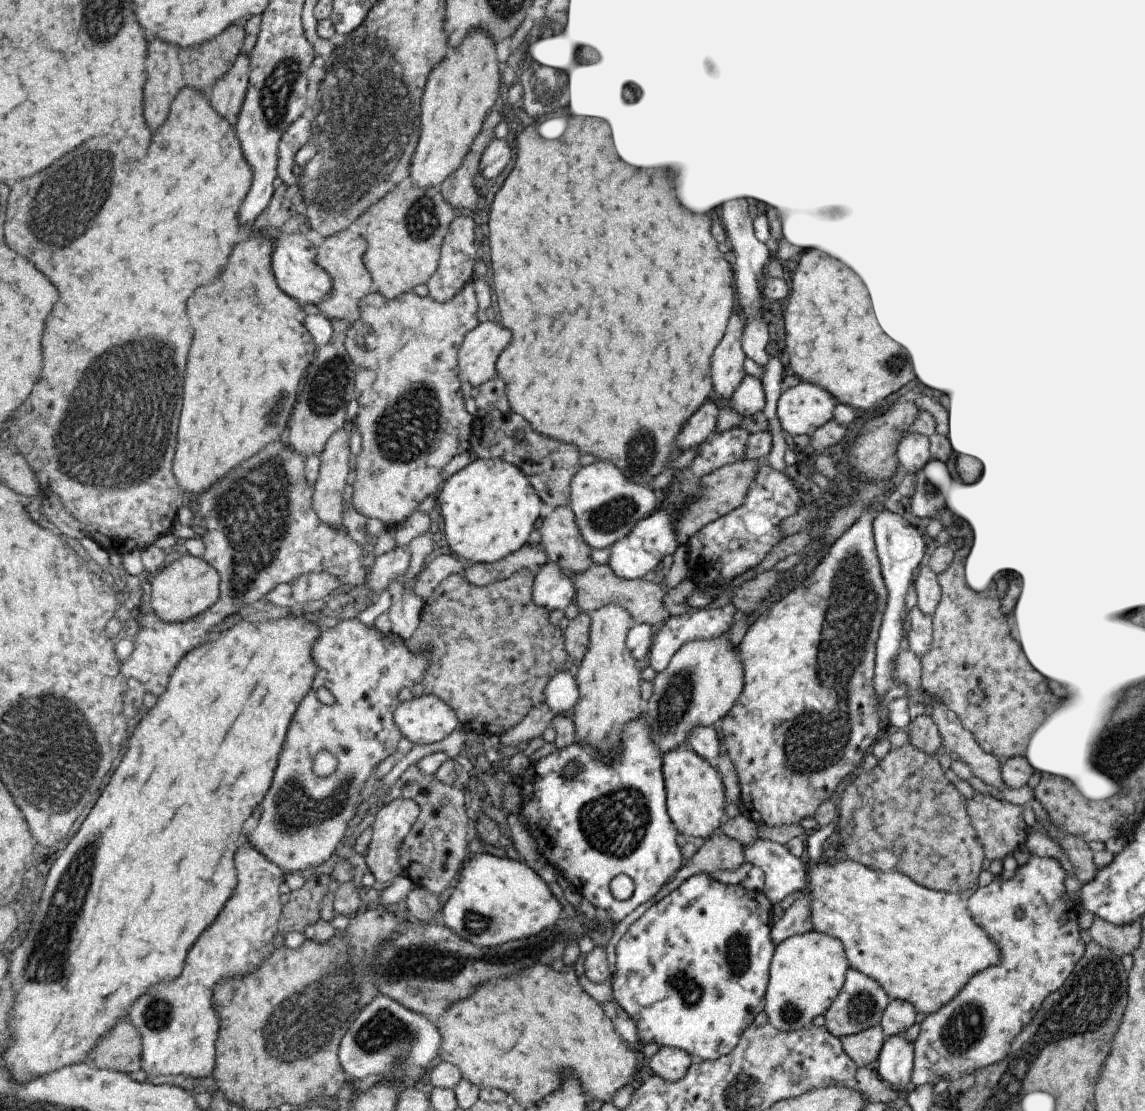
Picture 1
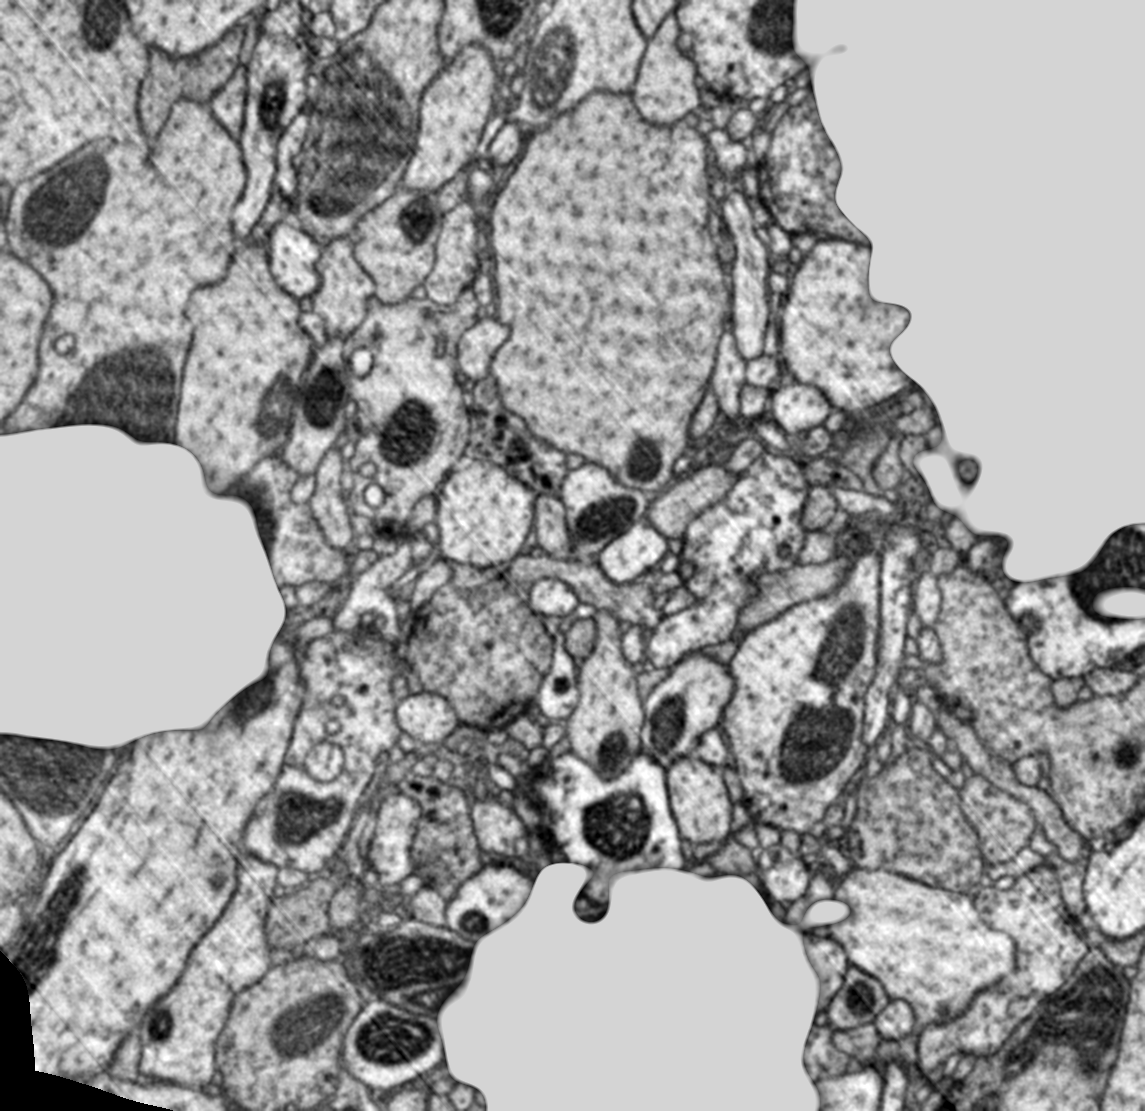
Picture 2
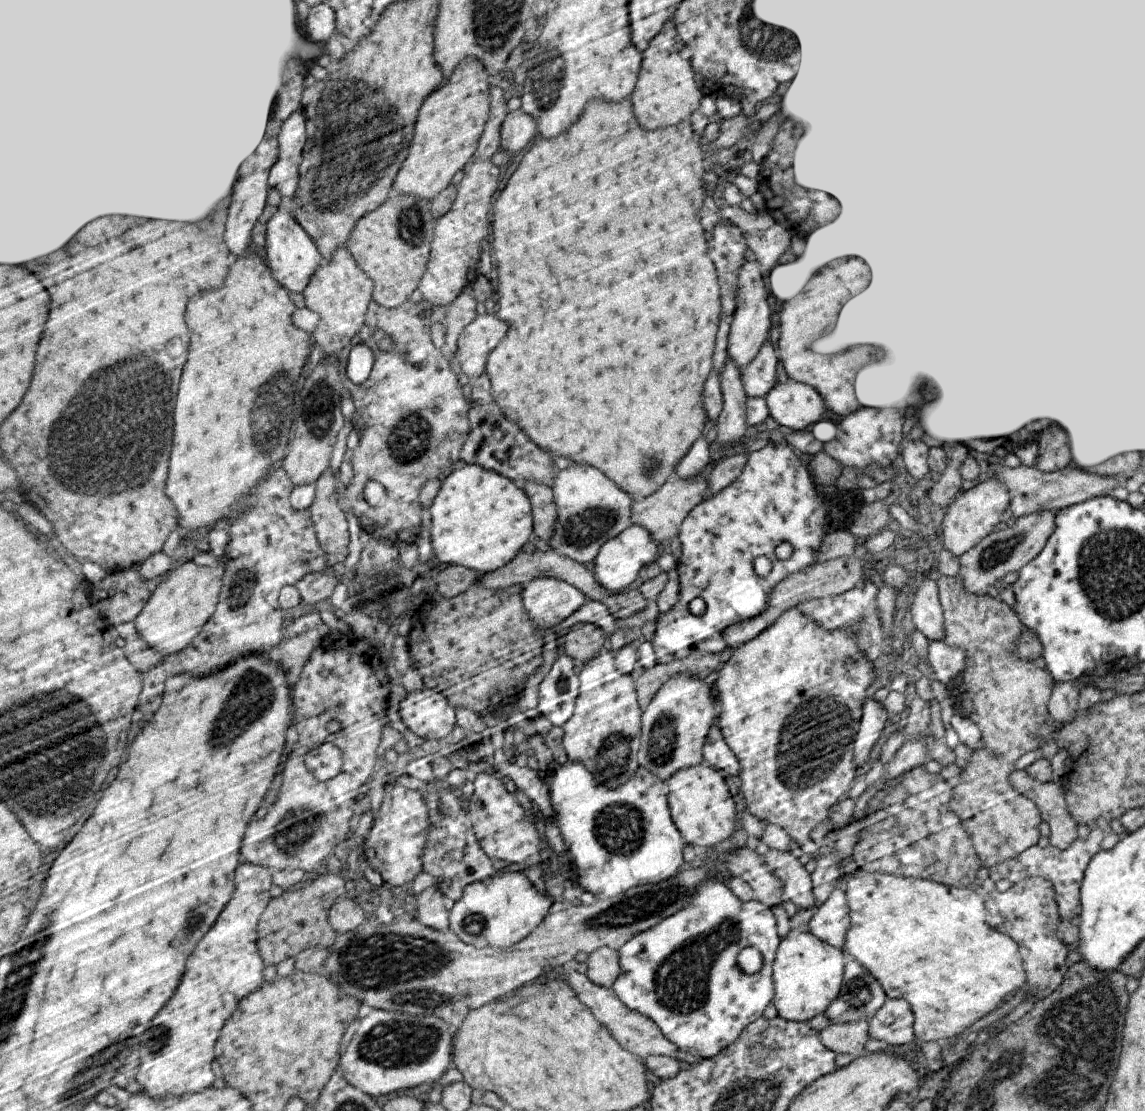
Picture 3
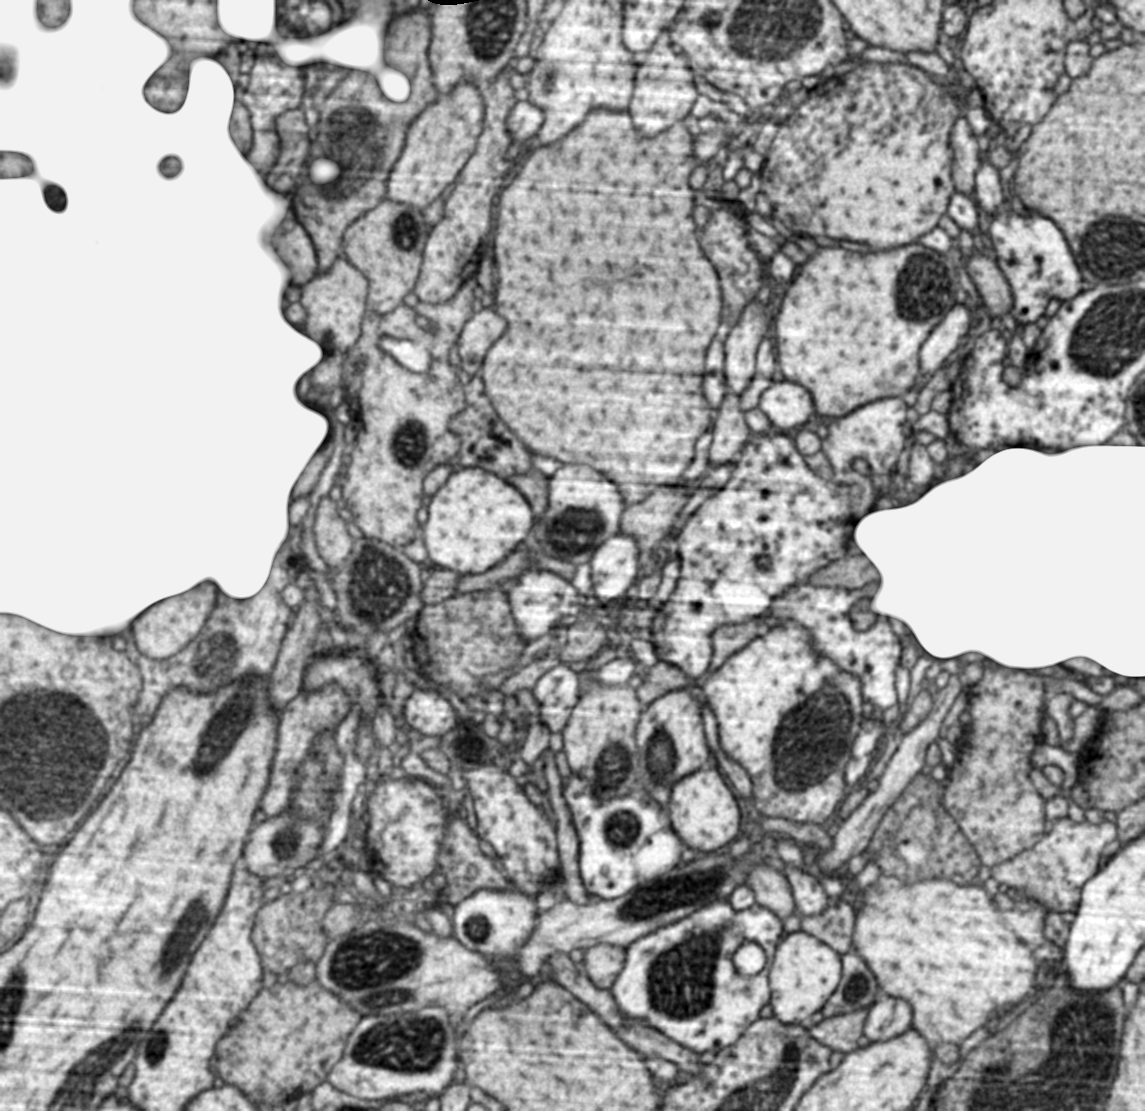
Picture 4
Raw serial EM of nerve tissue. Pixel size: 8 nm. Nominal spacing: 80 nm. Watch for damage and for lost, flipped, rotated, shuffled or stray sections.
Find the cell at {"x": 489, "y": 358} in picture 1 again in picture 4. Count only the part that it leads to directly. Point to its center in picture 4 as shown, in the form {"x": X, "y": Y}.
{"x": 480, "y": 334}

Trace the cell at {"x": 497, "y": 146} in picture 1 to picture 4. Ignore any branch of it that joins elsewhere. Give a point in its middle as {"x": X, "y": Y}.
{"x": 525, "y": 121}

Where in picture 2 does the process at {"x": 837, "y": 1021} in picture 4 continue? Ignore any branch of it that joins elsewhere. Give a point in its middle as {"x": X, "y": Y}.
{"x": 861, "y": 1042}

